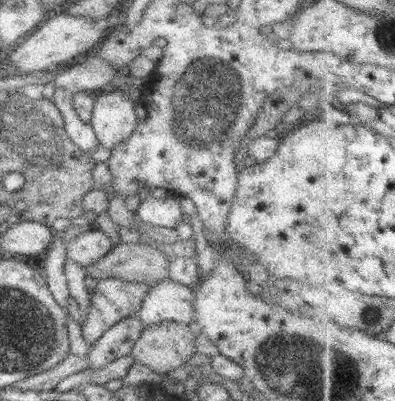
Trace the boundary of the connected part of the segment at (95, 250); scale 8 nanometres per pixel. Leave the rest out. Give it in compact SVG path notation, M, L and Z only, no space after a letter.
M93 228L66 243L67 257L79 266L87 267L105 256L113 246L112 237Z

